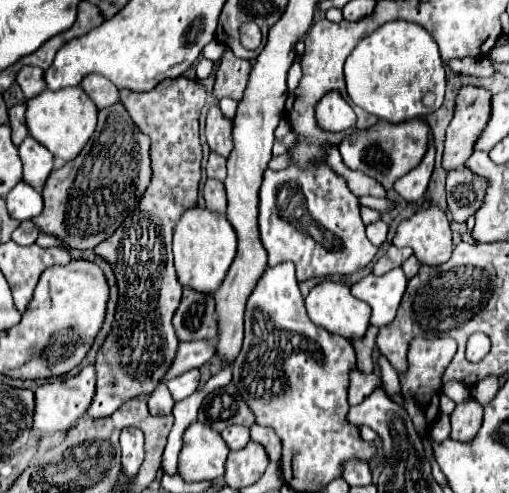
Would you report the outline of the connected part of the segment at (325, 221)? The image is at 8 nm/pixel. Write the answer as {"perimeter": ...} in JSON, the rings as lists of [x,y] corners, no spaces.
{"perimeter":[[[310,161],[310,165],[306,167],[290,165],[282,171],[266,169],[262,175],[258,209],[260,239],[268,251],[268,265],[292,261],[296,265],[298,281],[306,281],[310,277],[350,275],[366,267],[378,251],[378,247],[374,247],[364,233],[364,223],[360,219],[360,199],[348,189],[346,181],[338,177],[326,163],[318,165],[318,161]]]}

